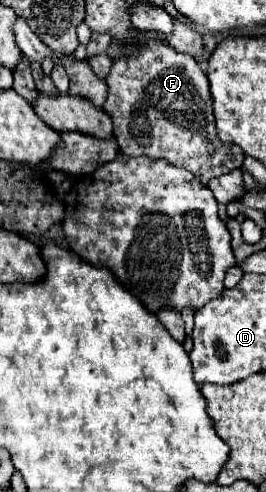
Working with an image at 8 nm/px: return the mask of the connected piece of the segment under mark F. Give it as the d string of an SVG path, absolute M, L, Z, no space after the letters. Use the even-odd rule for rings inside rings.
M144 40L112 60L112 70L106 76L108 98L104 110L114 122L120 150L128 156L166 158L170 164L208 180L240 168L238 164L244 160L242 150L218 138L206 72L194 58L186 54L176 58L178 54L170 56L166 52L174 50L162 40ZM174 104L180 106L180 118L166 116ZM234 158L236 162L232 162Z

